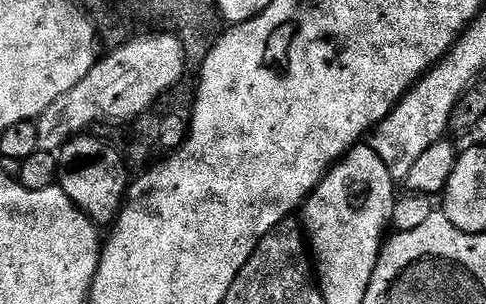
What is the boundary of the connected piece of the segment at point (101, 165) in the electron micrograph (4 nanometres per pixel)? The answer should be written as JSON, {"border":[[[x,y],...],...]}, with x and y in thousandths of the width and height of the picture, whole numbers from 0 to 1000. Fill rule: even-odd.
{"border":[[[171,438],[154,444],[128,480],[119,513],[117,612],[140,635],[140,648],[167,688],[198,740],[233,737],[259,664],[263,638],[263,586],[259,549],[251,539],[251,510],[235,484],[191,457],[191,441]]]}

